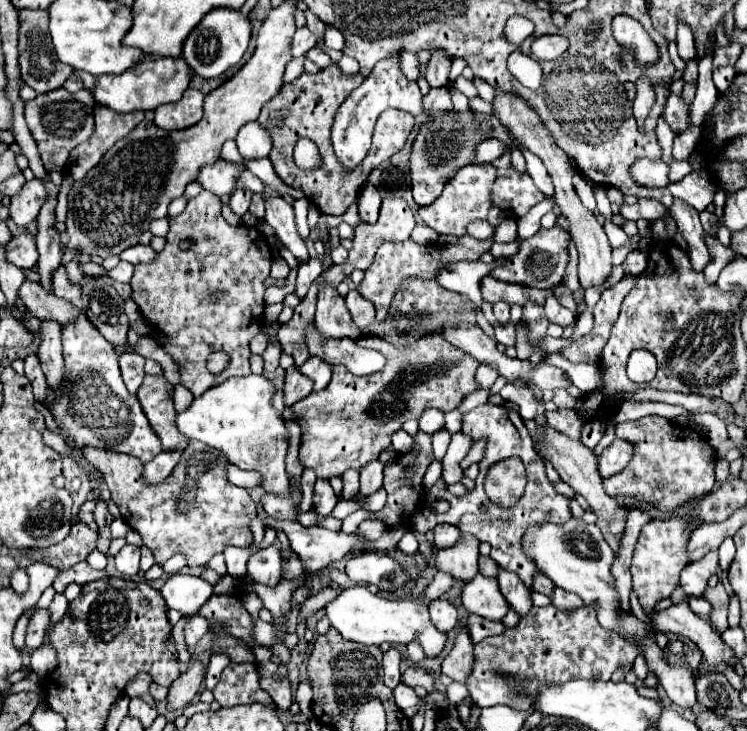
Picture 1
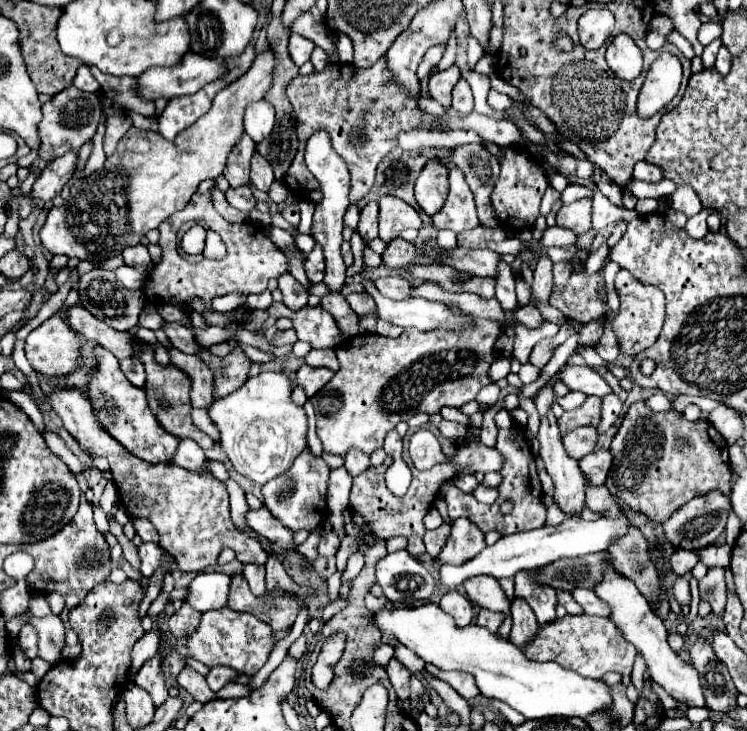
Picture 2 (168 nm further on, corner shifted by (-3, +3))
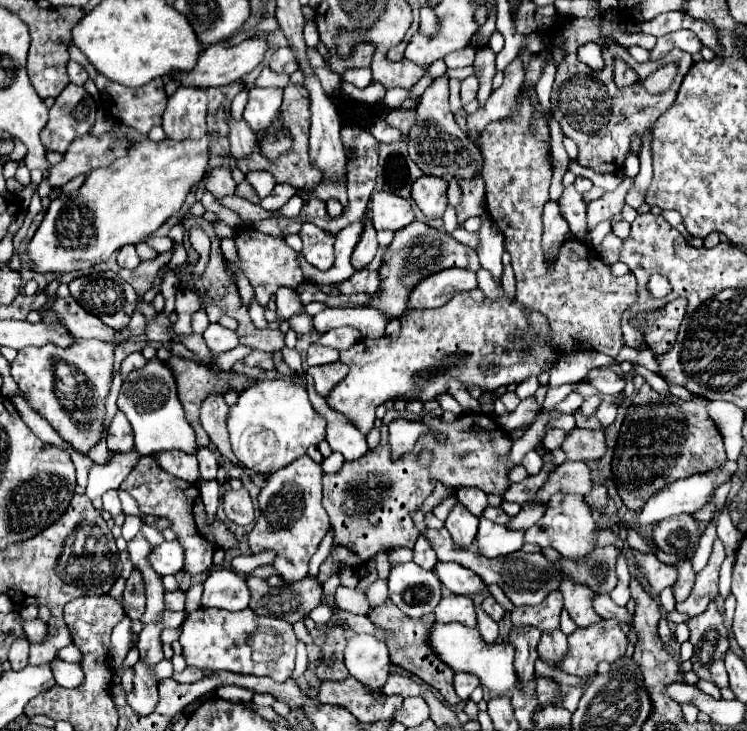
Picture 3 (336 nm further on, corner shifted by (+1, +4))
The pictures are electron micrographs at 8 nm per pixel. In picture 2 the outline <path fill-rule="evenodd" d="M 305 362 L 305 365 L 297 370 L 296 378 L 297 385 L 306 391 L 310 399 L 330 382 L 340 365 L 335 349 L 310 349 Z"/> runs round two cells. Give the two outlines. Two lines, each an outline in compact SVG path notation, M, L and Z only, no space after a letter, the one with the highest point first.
M310 349L309 354L305 357L305 365L314 368L326 368L336 373L340 369L338 357L335 349Z
M309 365L301 366L297 372L297 385L306 391L305 393L309 399L315 396L335 376L333 370L323 367L314 368Z

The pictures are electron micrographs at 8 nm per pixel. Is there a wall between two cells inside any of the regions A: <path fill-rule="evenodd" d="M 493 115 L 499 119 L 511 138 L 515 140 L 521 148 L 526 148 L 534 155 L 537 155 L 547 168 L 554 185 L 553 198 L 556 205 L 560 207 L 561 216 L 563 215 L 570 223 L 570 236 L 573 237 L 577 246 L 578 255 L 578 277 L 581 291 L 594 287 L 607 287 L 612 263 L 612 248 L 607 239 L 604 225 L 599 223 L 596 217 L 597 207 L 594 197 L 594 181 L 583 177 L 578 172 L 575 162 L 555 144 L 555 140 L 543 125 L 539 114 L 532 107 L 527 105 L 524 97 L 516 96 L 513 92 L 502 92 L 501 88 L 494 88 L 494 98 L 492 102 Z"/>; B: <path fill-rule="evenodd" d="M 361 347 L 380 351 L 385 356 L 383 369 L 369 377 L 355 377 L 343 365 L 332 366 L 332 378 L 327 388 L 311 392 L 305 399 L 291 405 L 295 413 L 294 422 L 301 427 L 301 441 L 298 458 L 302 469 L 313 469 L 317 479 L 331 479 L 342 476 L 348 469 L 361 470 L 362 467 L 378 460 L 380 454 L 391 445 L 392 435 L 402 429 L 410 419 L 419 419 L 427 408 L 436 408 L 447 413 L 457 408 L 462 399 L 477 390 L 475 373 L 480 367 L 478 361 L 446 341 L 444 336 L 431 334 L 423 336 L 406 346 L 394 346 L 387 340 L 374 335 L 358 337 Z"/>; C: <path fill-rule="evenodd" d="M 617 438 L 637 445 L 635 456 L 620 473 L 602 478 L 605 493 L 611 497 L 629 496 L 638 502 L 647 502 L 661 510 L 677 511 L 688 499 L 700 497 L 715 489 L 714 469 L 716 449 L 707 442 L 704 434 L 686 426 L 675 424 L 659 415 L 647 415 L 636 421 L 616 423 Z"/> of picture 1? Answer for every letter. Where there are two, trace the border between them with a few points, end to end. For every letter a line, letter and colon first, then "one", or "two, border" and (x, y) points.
A: two, border (578, 173), (573, 176), (572, 180), (574, 191), (581, 201), (595, 213)
B: one
C: one

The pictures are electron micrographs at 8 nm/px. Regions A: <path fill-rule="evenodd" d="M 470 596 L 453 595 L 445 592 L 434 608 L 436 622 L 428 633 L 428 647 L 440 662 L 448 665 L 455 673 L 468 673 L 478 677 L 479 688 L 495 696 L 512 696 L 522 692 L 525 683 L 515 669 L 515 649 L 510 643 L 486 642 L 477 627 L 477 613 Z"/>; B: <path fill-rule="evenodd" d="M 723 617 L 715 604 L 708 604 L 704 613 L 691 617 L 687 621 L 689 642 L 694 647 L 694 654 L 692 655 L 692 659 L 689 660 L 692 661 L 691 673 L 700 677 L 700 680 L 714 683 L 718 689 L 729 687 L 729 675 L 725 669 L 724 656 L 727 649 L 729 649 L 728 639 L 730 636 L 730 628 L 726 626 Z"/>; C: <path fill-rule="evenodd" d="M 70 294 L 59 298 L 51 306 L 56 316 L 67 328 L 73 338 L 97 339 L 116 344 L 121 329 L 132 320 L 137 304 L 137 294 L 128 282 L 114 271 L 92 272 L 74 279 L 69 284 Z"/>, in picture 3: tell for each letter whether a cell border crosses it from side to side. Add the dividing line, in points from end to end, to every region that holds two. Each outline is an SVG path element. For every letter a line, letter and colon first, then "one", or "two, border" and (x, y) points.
A: two, border (436, 620), (457, 621), (466, 625), (476, 626)
B: one
C: two, border (71, 294), (86, 311), (119, 331)

